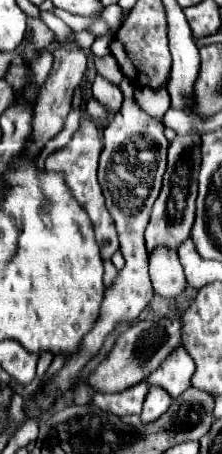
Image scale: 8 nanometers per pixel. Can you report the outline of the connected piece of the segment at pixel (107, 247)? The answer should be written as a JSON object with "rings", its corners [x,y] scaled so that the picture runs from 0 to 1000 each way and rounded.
{"rings":[[[383,251],[356,269],[347,291],[329,295],[320,313],[302,322],[284,322],[275,330],[239,335],[212,352],[203,352],[203,374],[212,379],[257,379],[284,383],[302,414],[320,419],[320,427],[347,436],[347,445],[374,454],[374,463],[401,471],[419,502],[428,502],[428,520],[455,546],[455,568],[491,573],[509,564],[509,555],[536,551],[536,524],[527,524],[527,507],[518,507],[518,489],[491,476],[482,458],[473,458],[473,436],[455,427],[455,410],[437,401],[437,357],[446,357],[446,339],[455,339],[455,308],[446,308],[446,291],[437,278],[419,273],[419,264]]]}

